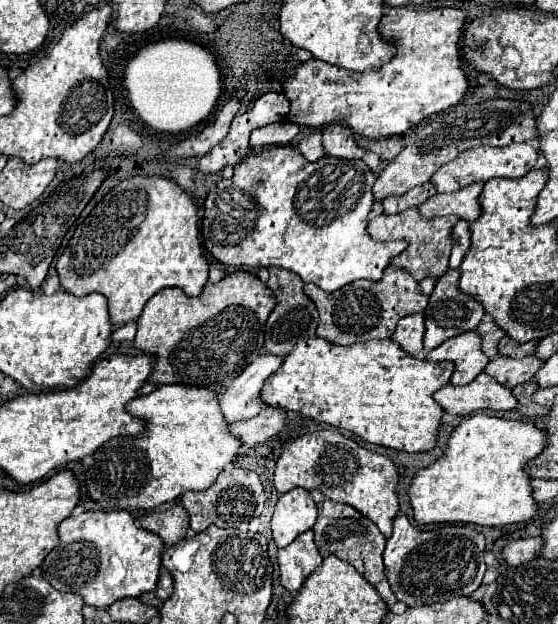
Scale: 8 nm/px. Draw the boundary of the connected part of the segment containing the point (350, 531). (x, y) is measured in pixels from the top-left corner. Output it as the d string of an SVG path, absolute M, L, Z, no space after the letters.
M312 490L310 496L314 498L314 502L318 506L318 520L312 528L312 532L314 532L314 544L320 552L320 556L326 558L326 556L334 554L340 560L352 564L376 588L376 592L386 602L386 606L392 608L396 604L396 598L390 590L390 584L386 580L386 570L384 570L384 564L382 564L382 552L384 552L384 546L386 546L386 538L380 534L380 530L374 526L374 522L370 522L366 516L358 514L352 506L332 502L316 490Z

